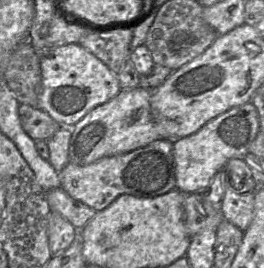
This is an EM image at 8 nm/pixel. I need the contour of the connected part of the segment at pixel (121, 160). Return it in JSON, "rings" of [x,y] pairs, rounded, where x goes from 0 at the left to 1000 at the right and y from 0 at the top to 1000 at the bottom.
{"rings":[[[598,519],[500,567],[394,586],[333,616],[261,604],[220,649],[227,698],[277,743],[360,787],[409,772],[447,731],[489,724],[530,739],[621,728],[667,701],[659,530]]]}

